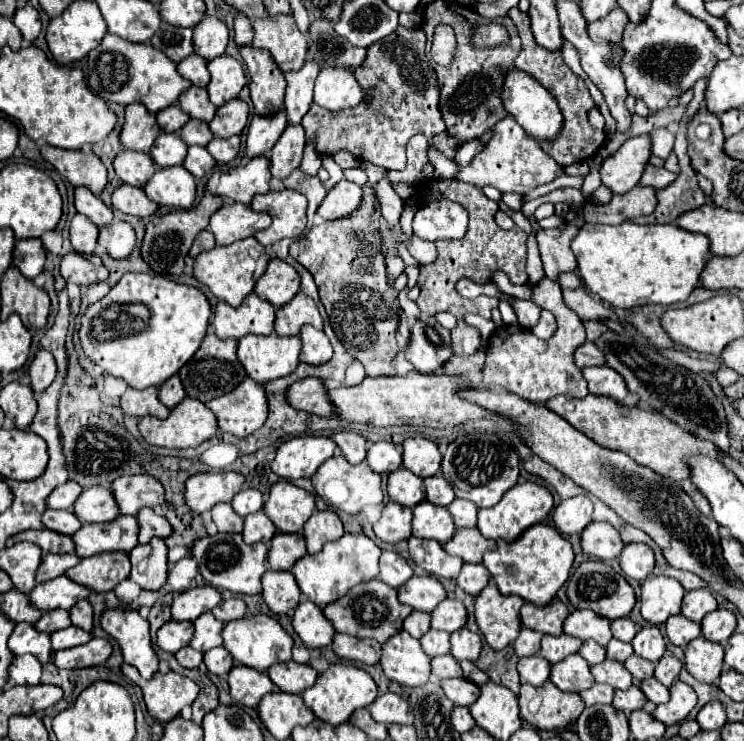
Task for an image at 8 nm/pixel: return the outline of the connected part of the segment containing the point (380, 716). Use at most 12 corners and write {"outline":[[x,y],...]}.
{"outline":[[396,693],[380,695],[370,705],[378,723],[412,725],[408,701]]}

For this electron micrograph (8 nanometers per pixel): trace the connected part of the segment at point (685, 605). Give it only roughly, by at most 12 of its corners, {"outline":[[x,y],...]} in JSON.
{"outline":[[710,589],[688,591],[682,599],[682,615],[700,623],[714,611]]}

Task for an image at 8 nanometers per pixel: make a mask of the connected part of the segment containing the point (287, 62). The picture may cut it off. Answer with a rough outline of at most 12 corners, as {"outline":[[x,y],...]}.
{"outline":[[292,13],[256,19],[252,45],[284,73],[300,69],[308,43]]}

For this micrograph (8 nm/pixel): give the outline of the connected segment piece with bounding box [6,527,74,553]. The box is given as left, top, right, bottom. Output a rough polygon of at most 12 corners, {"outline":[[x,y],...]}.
{"outline":[[26,529],[8,537],[6,547],[30,541],[44,553],[72,553],[70,535],[50,529]]}

